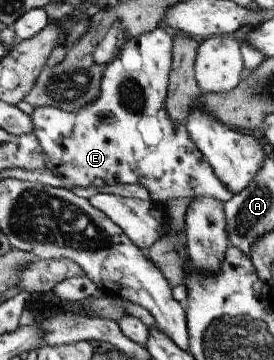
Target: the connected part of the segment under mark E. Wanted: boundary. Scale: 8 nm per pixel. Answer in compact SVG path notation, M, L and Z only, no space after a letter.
M160 27L150 31L149 33L134 37L129 40L120 51L120 54L110 63L106 65L104 69L100 94L91 103L88 103L84 108L81 108L78 112L67 113L56 107L36 107L34 113L30 116L33 120L34 134L38 137L40 146L46 155L45 168L49 170L51 174L60 176L63 181L68 184L75 184L78 186L108 186L116 183L120 184L141 184L151 196L152 202L158 204L166 204L168 201L176 199L193 199L194 197L211 196L218 200L229 201L233 195L227 188L218 180L215 175L214 169L211 164L205 159L202 151L196 146L196 143L191 139L191 136L187 134L186 124L182 124L173 121L165 109L166 97L168 94L169 85L169 72L172 66L172 49L173 49L173 37L168 35L165 28Z

